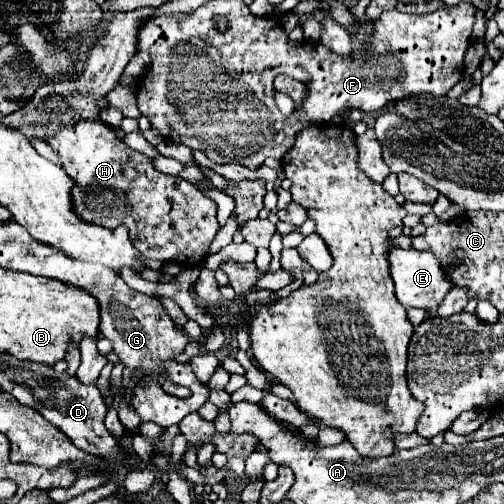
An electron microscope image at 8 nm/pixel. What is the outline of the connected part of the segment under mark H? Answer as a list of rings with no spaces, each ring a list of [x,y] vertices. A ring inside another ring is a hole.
[[[81,120],[73,128],[63,128],[53,138],[47,140],[53,150],[59,152],[59,160],[65,172],[75,180],[71,190],[75,212],[85,222],[95,222],[105,228],[115,228],[119,224],[129,228],[129,236],[135,248],[151,260],[161,262],[179,262],[183,266],[197,266],[209,252],[219,224],[217,224],[217,204],[205,196],[197,186],[183,178],[173,178],[159,172],[153,166],[153,160],[137,150],[131,150],[121,138],[115,136],[115,130],[103,122]]]

